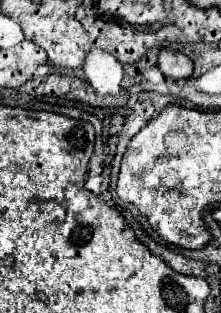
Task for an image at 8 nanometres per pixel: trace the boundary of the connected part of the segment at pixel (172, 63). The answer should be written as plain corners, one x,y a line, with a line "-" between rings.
161,49
157,57
157,67
165,77
171,77
175,81
187,81
193,73
193,63
187,55
175,53
173,49

